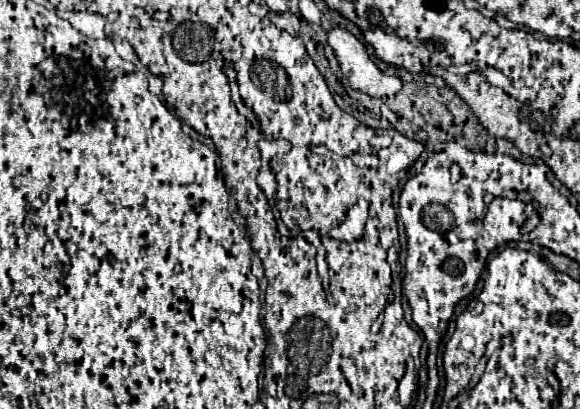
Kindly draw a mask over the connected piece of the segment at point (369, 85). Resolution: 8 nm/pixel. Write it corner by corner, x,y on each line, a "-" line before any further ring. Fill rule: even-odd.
335,27
327,33
327,37
329,37
329,45
333,47
339,59
339,67
343,75
347,77
349,85
355,91
367,93
377,99
393,97
401,91
403,87
401,79
389,77
383,71
379,71
379,67
369,59
365,45
355,35
351,35
341,27

